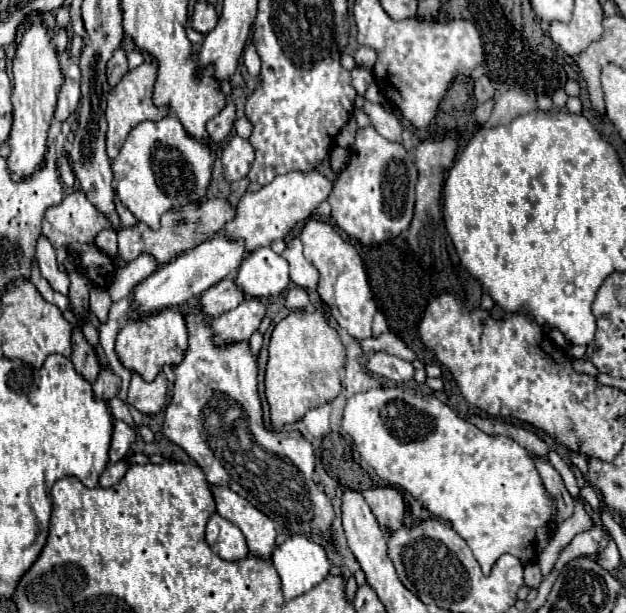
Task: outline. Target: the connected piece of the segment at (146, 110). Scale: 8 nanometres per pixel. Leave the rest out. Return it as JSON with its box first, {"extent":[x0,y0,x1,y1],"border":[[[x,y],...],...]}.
{"extent":[106,61,168,159],"border":[[[144,61],[140,67],[134,71],[128,71],[124,79],[108,93],[108,107],[106,107],[106,121],[108,121],[108,131],[106,131],[106,147],[108,147],[108,157],[114,159],[118,151],[122,149],[122,143],[126,141],[128,133],[132,131],[134,125],[142,121],[158,121],[168,115],[168,109],[158,109],[152,103],[152,87],[156,79],[156,65],[152,61]]]}

